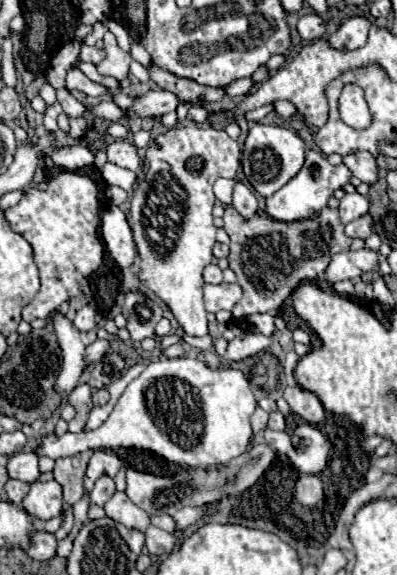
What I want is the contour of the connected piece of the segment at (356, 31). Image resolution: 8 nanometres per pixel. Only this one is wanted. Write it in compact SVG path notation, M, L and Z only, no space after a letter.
M351 16L347 18L339 30L329 38L329 44L333 48L349 48L357 50L367 42L367 34L371 28L371 20L365 16Z

